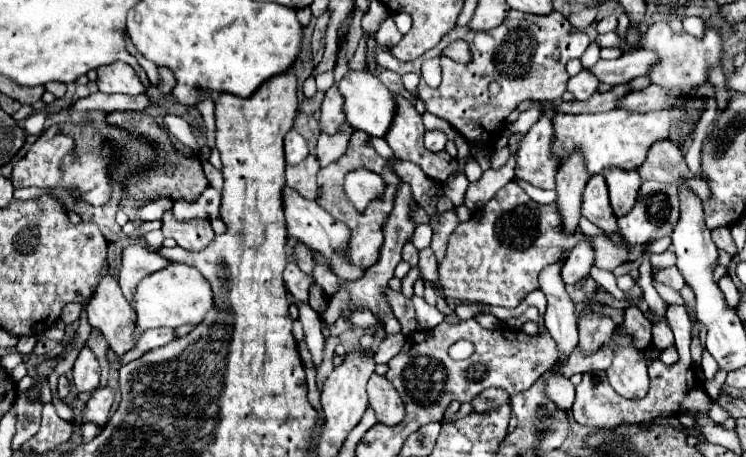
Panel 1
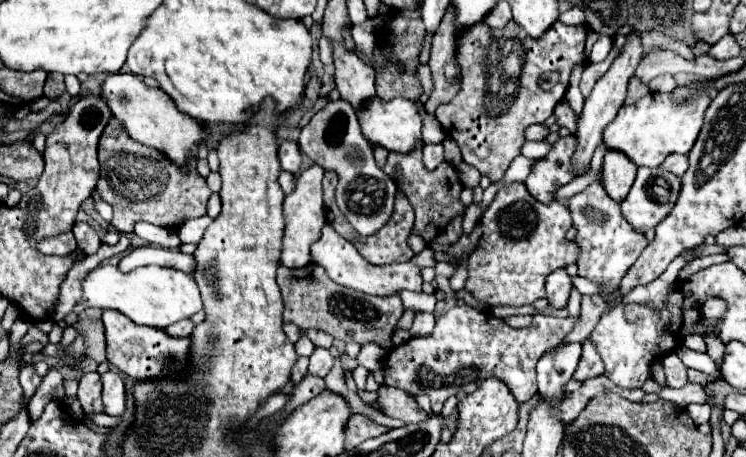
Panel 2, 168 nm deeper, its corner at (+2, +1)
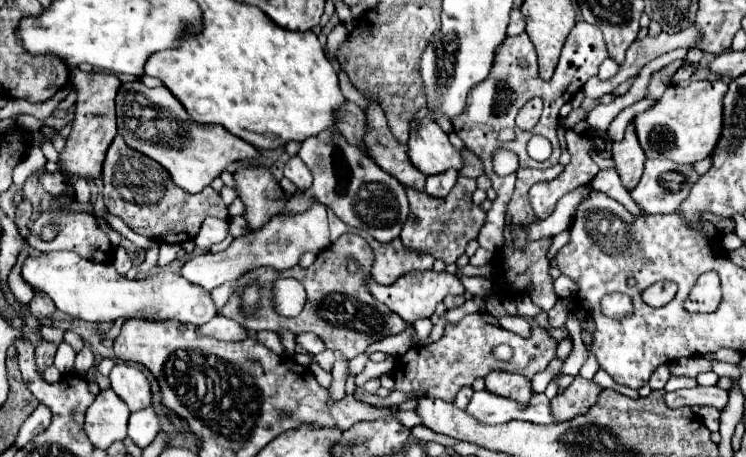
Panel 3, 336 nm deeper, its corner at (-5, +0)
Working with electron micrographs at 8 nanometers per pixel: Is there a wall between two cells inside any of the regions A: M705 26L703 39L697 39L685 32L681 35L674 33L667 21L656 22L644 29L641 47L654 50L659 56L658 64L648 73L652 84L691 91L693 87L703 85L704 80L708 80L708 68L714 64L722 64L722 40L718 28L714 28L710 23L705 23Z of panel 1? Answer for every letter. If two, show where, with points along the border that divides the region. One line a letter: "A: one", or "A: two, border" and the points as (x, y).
A: one

